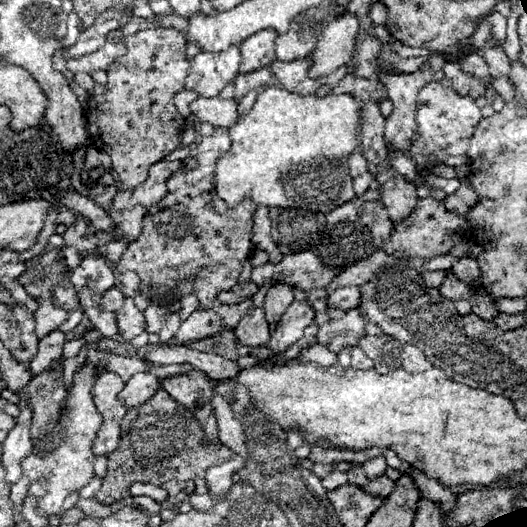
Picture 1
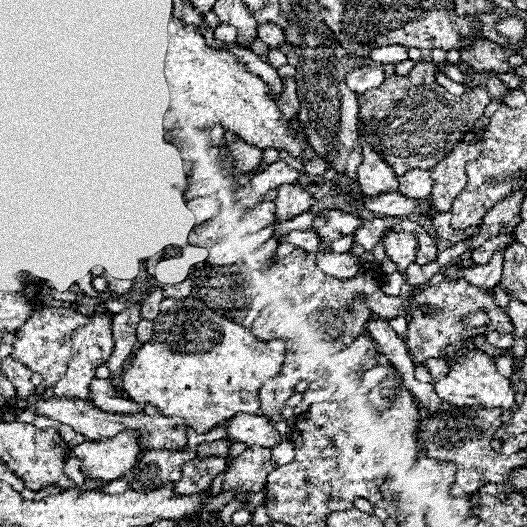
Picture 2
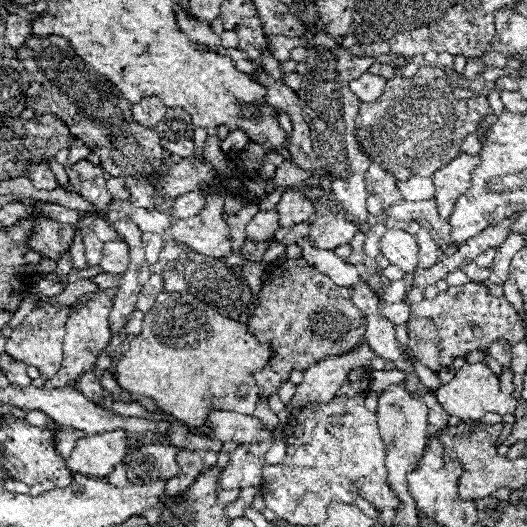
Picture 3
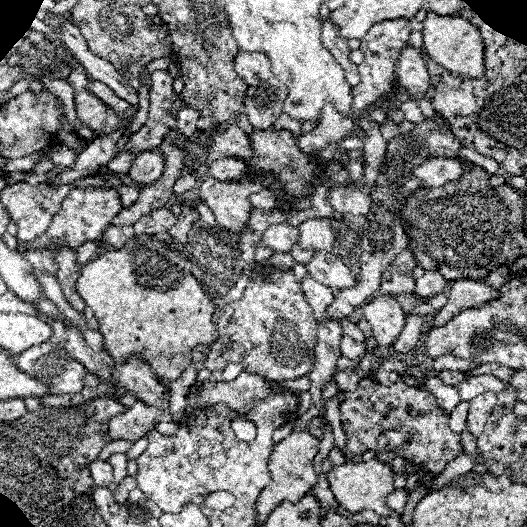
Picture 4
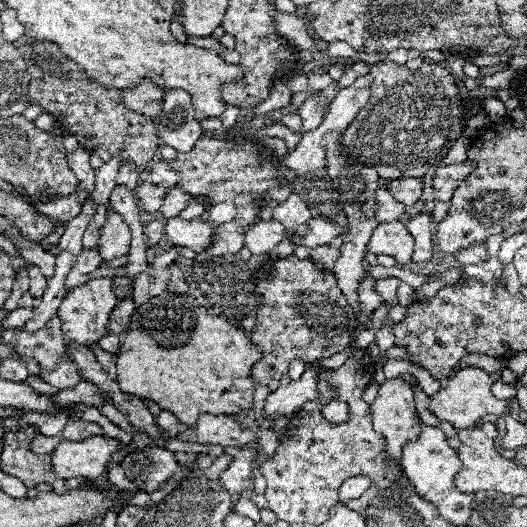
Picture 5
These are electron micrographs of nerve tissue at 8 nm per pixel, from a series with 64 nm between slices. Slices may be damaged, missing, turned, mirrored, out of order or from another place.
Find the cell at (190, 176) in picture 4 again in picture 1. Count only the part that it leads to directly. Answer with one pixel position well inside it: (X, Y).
(374, 216)

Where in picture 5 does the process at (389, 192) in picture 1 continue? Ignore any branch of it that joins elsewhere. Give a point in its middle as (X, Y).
(115, 240)

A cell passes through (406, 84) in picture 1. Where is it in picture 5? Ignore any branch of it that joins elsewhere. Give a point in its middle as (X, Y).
(85, 312)

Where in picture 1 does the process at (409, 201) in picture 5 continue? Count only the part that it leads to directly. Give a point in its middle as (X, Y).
(139, 387)

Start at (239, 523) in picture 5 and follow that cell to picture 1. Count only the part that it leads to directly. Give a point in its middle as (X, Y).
(186, 4)

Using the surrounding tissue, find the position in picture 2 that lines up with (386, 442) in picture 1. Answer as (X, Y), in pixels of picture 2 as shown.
(204, 48)

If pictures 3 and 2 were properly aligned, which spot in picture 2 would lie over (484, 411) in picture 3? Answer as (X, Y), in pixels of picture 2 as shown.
(480, 405)

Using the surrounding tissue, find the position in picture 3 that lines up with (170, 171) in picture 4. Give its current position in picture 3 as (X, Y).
(134, 237)

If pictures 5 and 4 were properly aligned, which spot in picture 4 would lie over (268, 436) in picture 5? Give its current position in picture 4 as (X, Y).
(173, 410)

